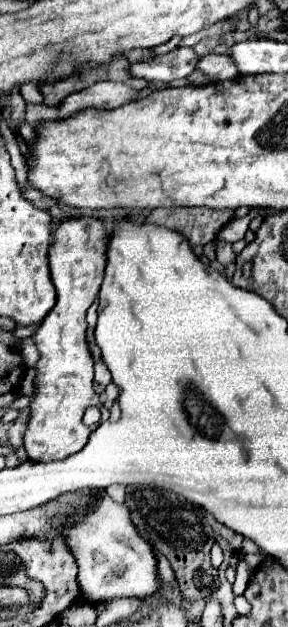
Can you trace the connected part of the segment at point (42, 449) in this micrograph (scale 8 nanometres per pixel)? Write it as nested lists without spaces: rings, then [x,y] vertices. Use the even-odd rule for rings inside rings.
[[[71,218],[57,228],[53,244],[49,248],[51,280],[57,290],[57,302],[47,314],[47,318],[43,318],[35,334],[37,348],[41,352],[35,378],[37,394],[31,402],[31,420],[23,436],[27,456],[35,462],[61,460],[79,452],[87,444],[89,434],[110,416],[110,410],[103,408],[99,394],[95,394],[93,390],[93,358],[85,340],[85,314],[97,298],[99,286],[103,282],[107,242],[109,236],[101,222],[97,222],[95,218]],[[89,406],[100,408],[101,418],[98,423],[86,426],[81,422],[81,418],[85,408]]]

